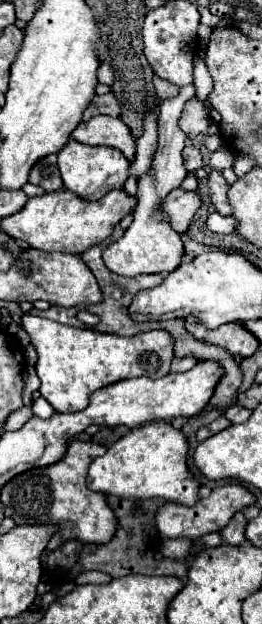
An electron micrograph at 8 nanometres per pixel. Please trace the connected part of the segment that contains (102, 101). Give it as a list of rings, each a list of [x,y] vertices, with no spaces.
[[[112,92],[104,94],[104,96],[94,96],[92,102],[88,104],[88,108],[82,114],[82,120],[88,122],[92,116],[96,114],[106,114],[106,116],[120,116],[120,104],[116,100],[116,96]]]

